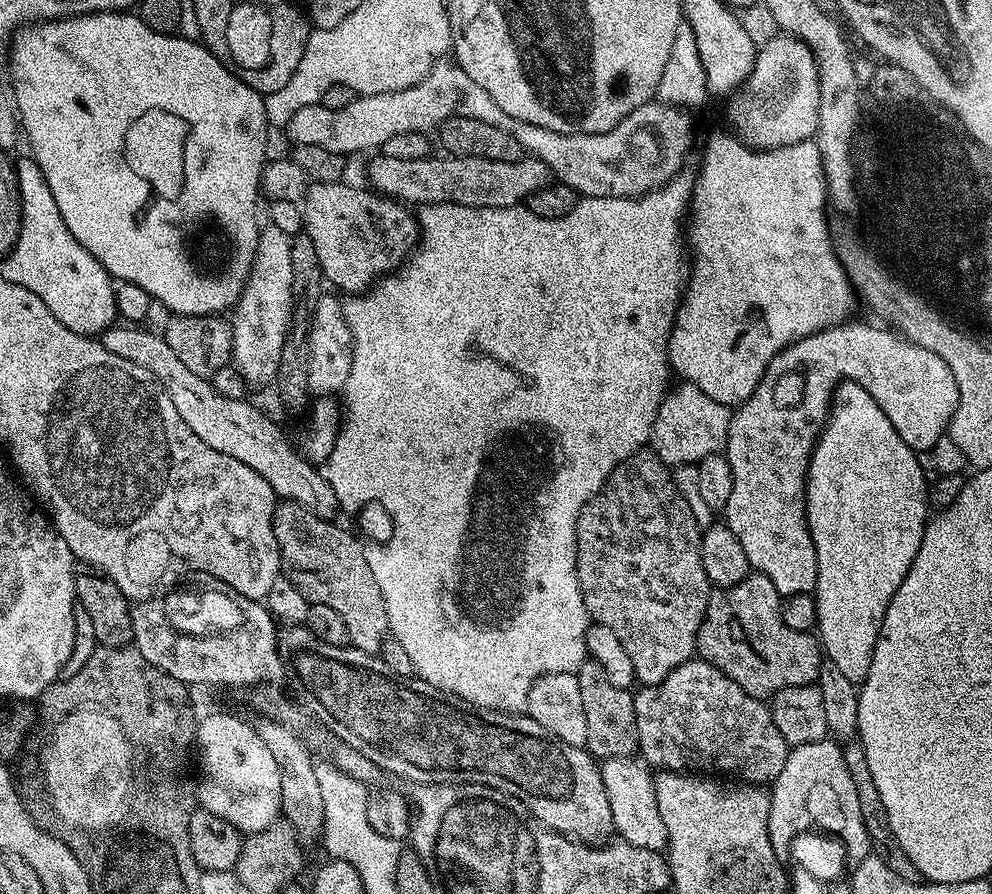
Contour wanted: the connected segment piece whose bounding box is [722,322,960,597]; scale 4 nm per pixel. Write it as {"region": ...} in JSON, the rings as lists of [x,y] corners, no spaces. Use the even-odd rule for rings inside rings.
{"region":[[[852,323],[823,328],[781,350],[765,370],[754,394],[750,394],[750,398],[746,398],[746,402],[739,404],[732,412],[726,455],[734,474],[734,486],[722,516],[728,528],[734,530],[734,538],[742,542],[742,550],[746,550],[746,558],[753,569],[766,574],[781,597],[811,593],[816,587],[818,558],[814,554],[814,542],[808,529],[808,515],[804,512],[804,479],[808,477],[812,447],[824,430],[828,410],[832,406],[832,395],[836,393],[840,382],[858,382],[858,386],[862,386],[862,390],[866,390],[866,394],[870,394],[870,398],[882,406],[882,414],[890,418],[890,426],[898,430],[902,442],[906,442],[906,446],[918,454],[931,453],[935,443],[947,433],[954,410],[958,410],[960,405],[958,382],[954,382],[950,366],[946,366],[946,362],[942,362],[934,350],[926,350],[910,342],[891,327]]]}

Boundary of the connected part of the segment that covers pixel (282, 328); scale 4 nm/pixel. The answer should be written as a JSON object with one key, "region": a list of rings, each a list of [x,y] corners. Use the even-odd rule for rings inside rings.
{"region":[[[261,227],[252,268],[230,316],[231,363],[242,374],[245,385],[251,387],[252,384],[256,388],[264,388],[267,384],[269,387],[278,374],[278,358],[282,358],[282,346],[288,337],[288,325],[292,322],[291,245],[290,237],[282,234],[282,230]]]}

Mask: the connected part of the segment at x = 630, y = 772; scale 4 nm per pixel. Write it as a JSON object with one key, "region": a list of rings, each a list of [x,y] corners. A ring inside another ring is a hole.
{"region":[[[614,758],[603,761],[600,764],[600,773],[602,782],[606,786],[606,798],[610,798],[612,827],[615,835],[623,843],[663,853],[668,835],[666,826],[662,822],[662,814],[658,814],[658,798],[653,773],[636,758]]]}

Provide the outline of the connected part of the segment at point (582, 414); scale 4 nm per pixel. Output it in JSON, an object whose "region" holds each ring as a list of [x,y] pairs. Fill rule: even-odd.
{"region":[[[681,174],[673,178],[669,184],[647,192],[645,196],[623,196],[614,198],[594,198],[586,196],[577,199],[574,210],[562,218],[538,218],[527,206],[515,208],[471,208],[461,204],[425,204],[418,212],[418,246],[413,248],[408,259],[388,275],[380,277],[367,292],[352,294],[343,301],[346,322],[352,331],[352,361],[350,362],[350,378],[346,378],[346,386],[342,393],[342,423],[336,443],[326,461],[326,475],[330,486],[336,495],[336,503],[352,514],[368,504],[380,504],[392,519],[392,537],[385,544],[378,544],[367,549],[370,562],[370,574],[374,574],[374,582],[378,582],[378,590],[382,590],[382,602],[386,602],[388,615],[388,631],[395,639],[402,642],[406,654],[410,654],[410,662],[414,662],[416,676],[423,683],[439,692],[447,692],[449,697],[474,708],[489,708],[499,712],[523,713],[528,707],[530,686],[540,676],[551,672],[575,673],[584,665],[586,653],[584,639],[590,623],[590,617],[576,573],[576,527],[580,511],[589,500],[597,496],[608,483],[610,474],[633,454],[641,451],[649,443],[655,415],[658,414],[660,403],[670,391],[668,376],[668,343],[672,337],[672,327],[676,321],[676,312],[680,308],[680,297],[686,287],[690,275],[686,267],[686,217],[692,202],[692,186],[694,180],[690,175]]]}

